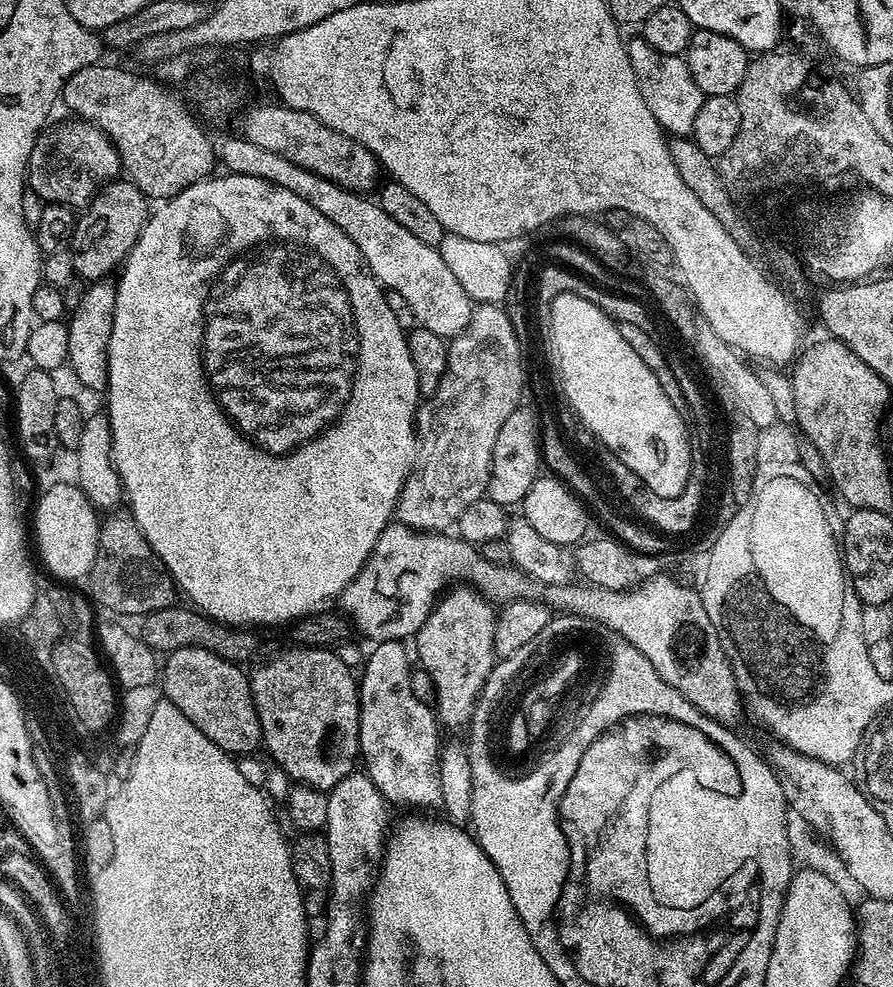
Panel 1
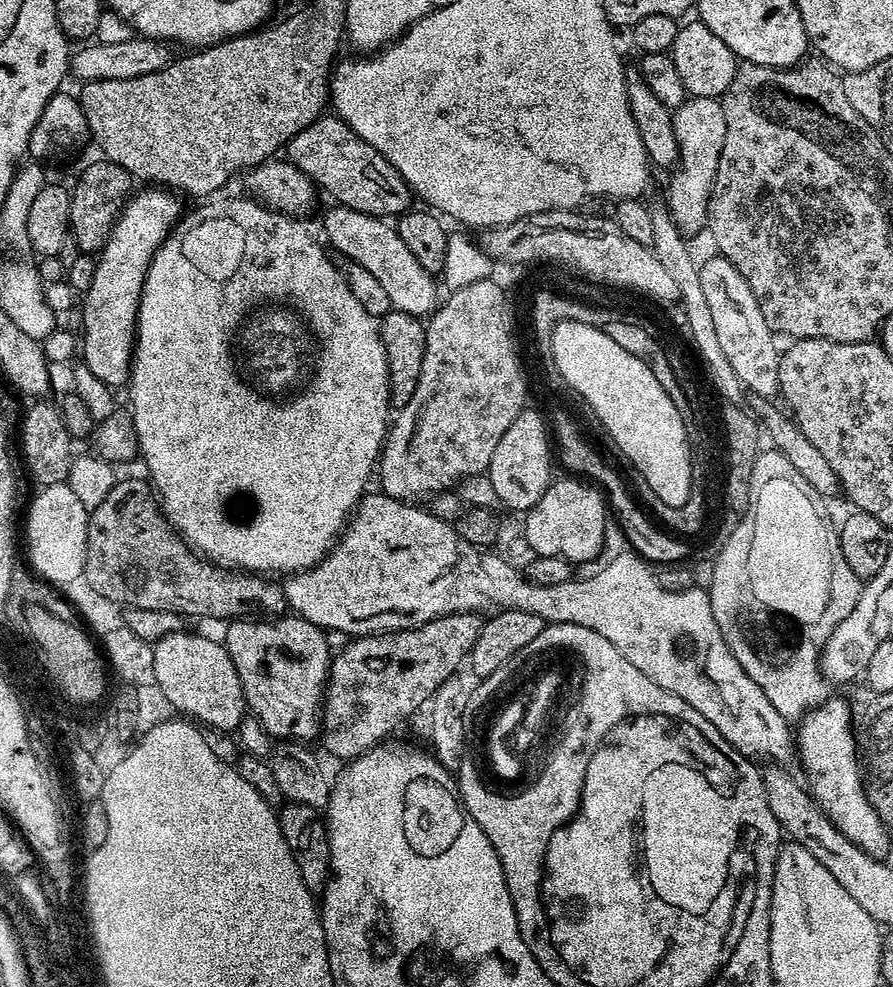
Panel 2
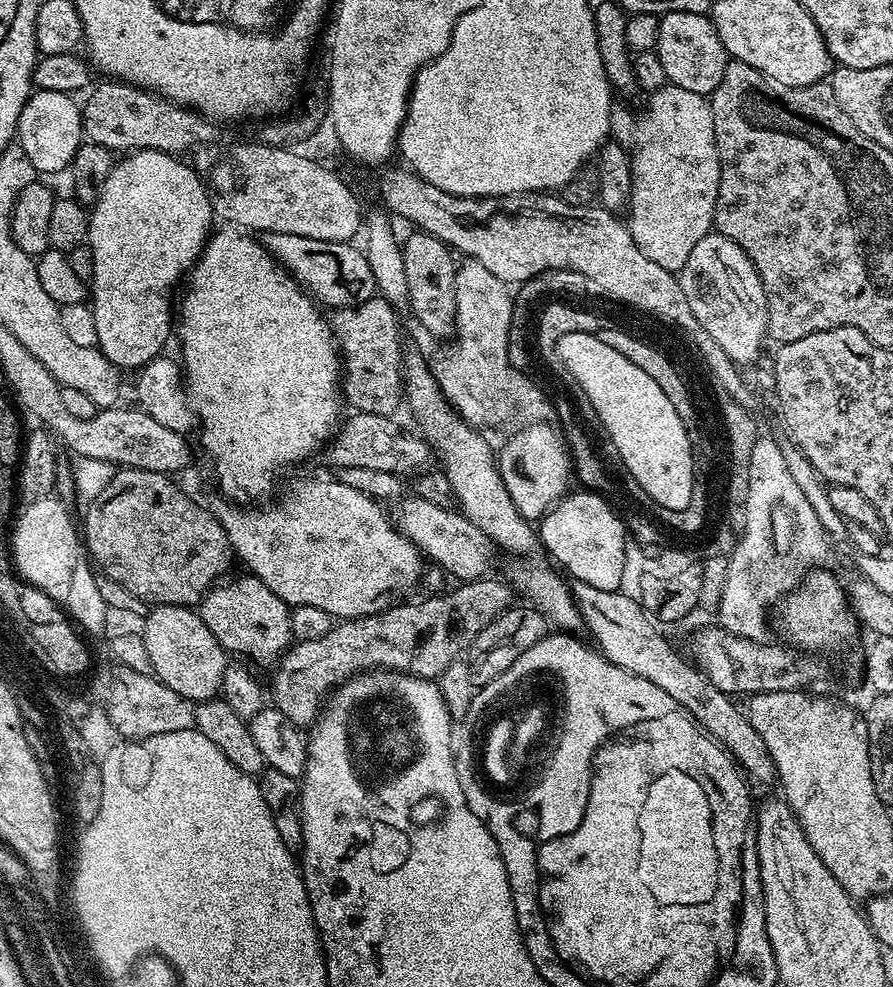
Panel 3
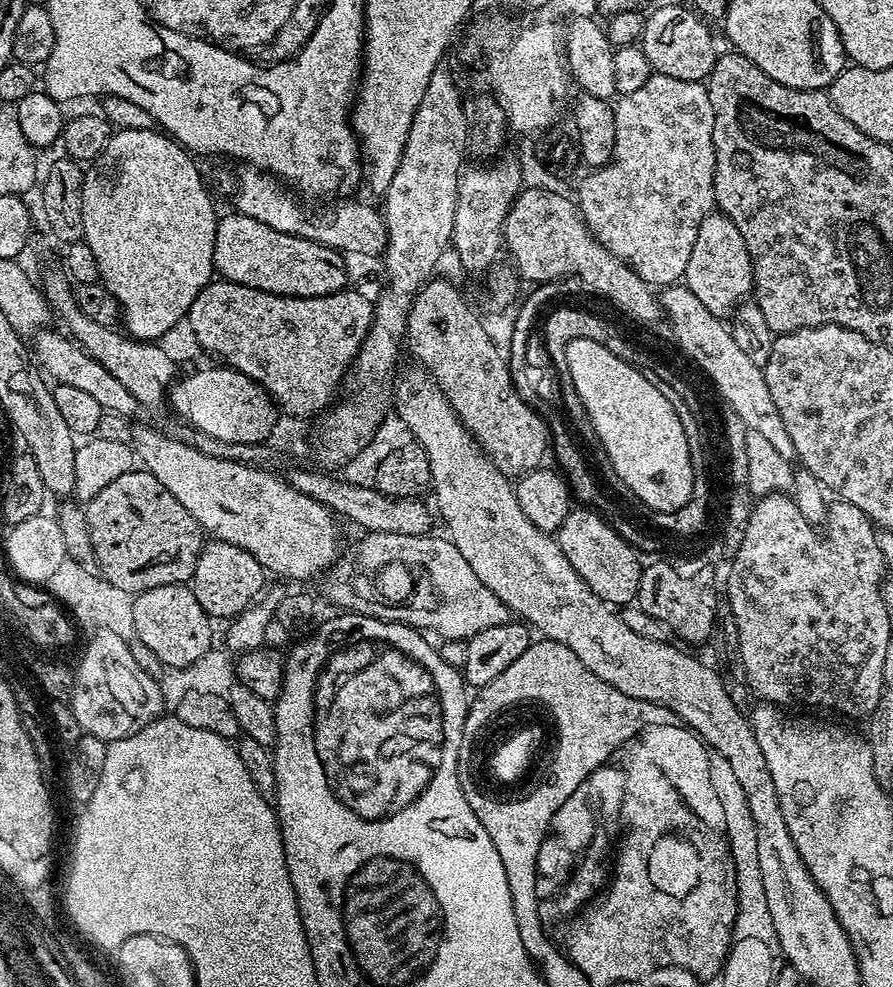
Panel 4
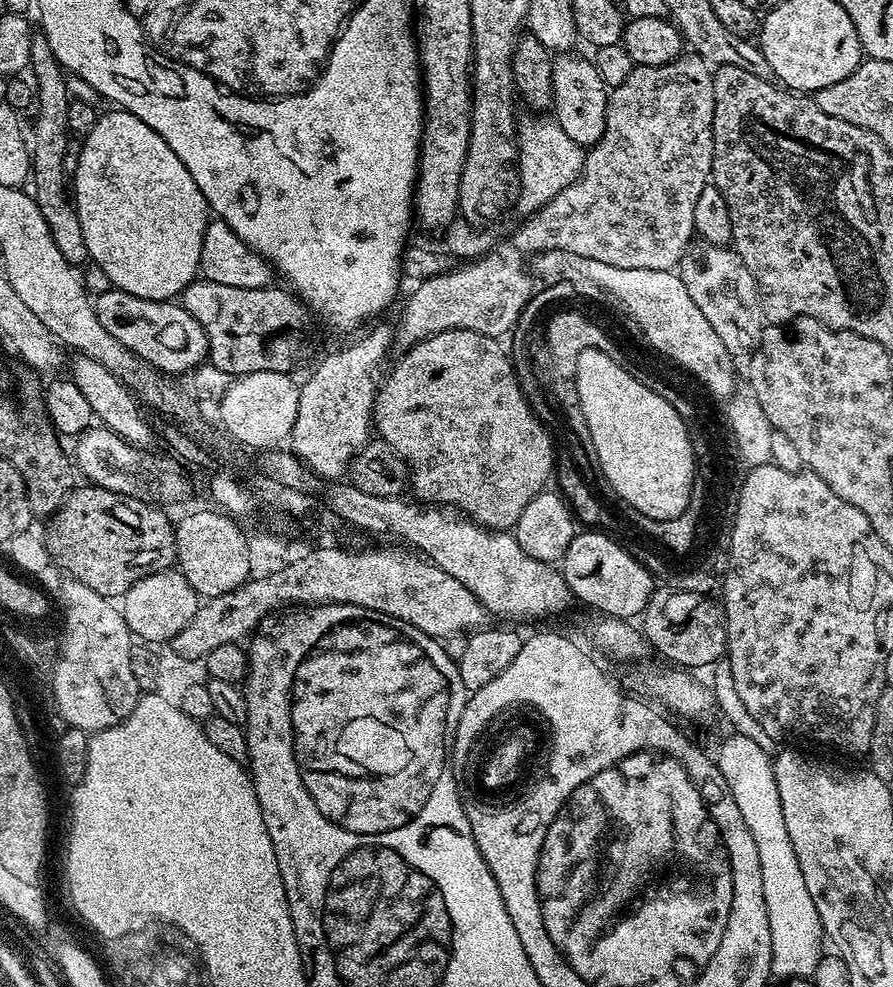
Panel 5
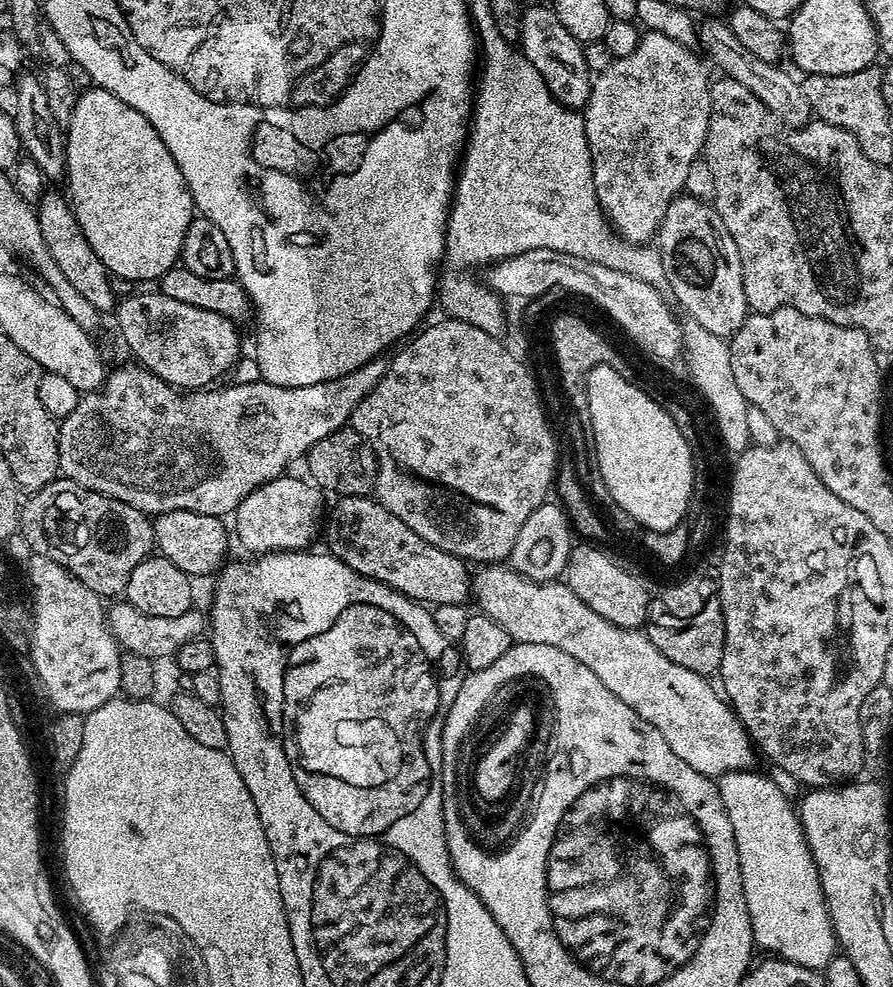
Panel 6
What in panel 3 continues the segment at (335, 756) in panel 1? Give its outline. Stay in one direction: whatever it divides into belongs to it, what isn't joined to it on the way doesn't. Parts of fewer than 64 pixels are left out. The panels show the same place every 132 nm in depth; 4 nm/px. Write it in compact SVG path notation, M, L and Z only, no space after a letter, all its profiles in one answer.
M251 574L243 575L237 580L225 579L209 588L198 605L198 611L202 622L206 622L210 634L218 638L225 653L237 652L240 656L249 656L256 664L271 665L279 661L293 643L292 616L288 613L291 611L289 605L266 586L266 582Z

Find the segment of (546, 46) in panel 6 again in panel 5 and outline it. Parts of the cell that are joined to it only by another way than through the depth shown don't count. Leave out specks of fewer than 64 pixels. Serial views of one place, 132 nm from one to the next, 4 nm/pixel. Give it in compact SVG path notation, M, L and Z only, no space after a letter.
M560 54L552 61L553 66L553 102L554 119L566 130L566 135L574 138L581 148L587 150L596 144L606 130L606 110L610 89L602 82L595 63L591 59L583 60L576 54Z

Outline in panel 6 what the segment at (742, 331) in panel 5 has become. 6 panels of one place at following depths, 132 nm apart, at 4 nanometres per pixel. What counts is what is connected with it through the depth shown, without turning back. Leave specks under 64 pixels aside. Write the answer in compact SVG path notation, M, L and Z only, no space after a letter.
M687 194L678 196L667 207L656 244L663 260L665 283L691 315L691 321L724 339L734 336L750 315L744 267L715 207Z

